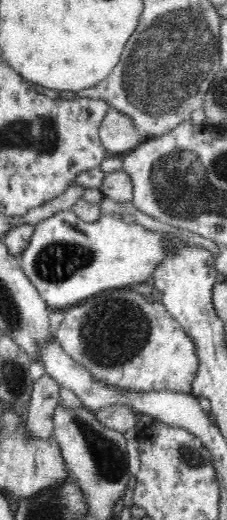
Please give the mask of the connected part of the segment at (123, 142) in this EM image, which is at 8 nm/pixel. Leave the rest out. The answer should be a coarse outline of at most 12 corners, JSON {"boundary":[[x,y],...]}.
{"boundary":[[113,108],[99,135],[106,151],[128,153],[145,141]]}

